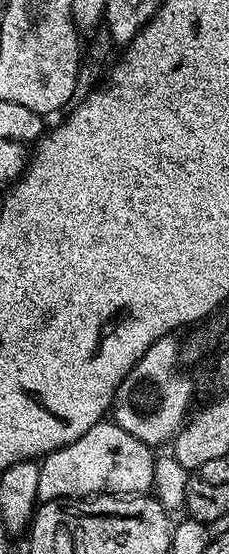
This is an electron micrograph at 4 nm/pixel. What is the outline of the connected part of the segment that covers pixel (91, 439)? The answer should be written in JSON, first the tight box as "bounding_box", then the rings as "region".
{"bounding_box":[37,420,157,503],"region":[[[113,420],[98,422],[85,436],[65,444],[39,462],[37,496],[40,503],[60,502],[62,498],[90,498],[101,494],[134,496],[147,494],[155,485],[157,454],[137,436],[125,432]]]}

